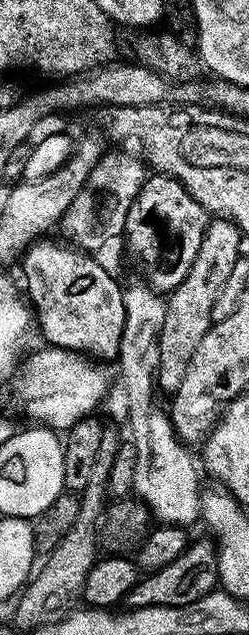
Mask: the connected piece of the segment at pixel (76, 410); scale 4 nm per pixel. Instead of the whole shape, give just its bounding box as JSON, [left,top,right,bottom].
[22,346,110,432]

